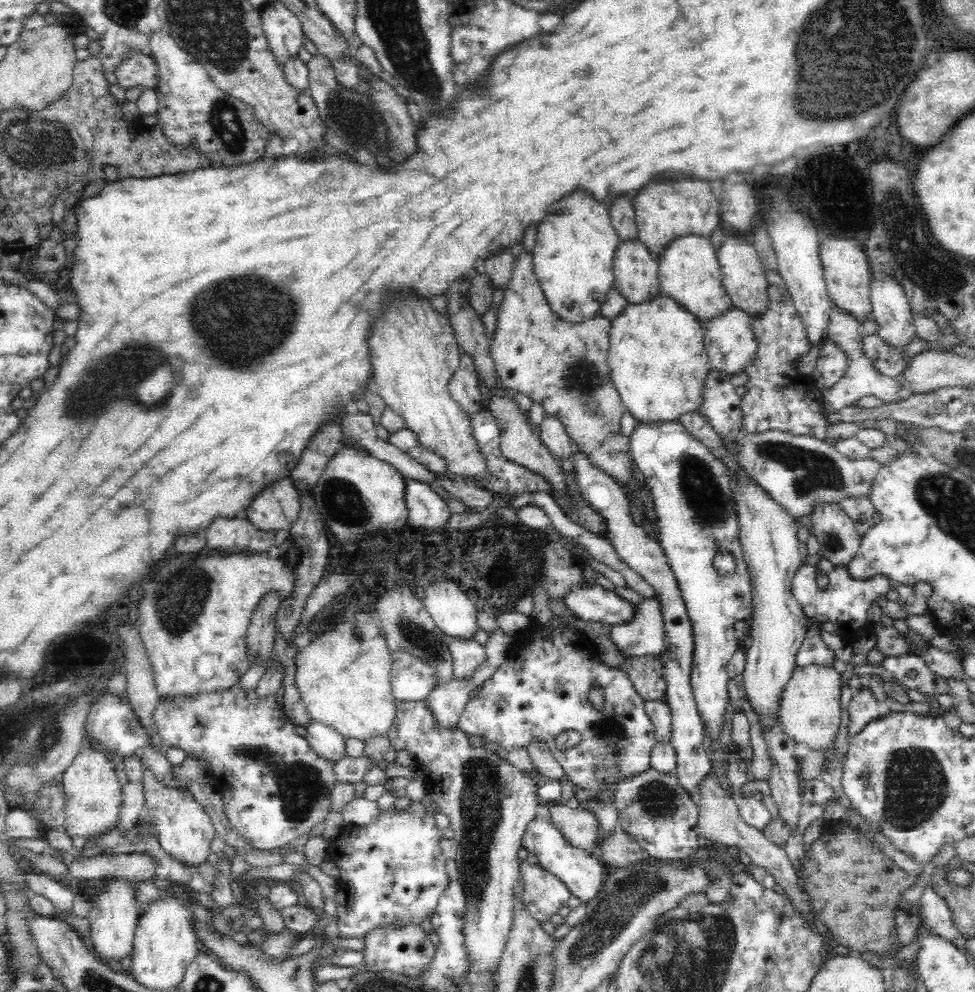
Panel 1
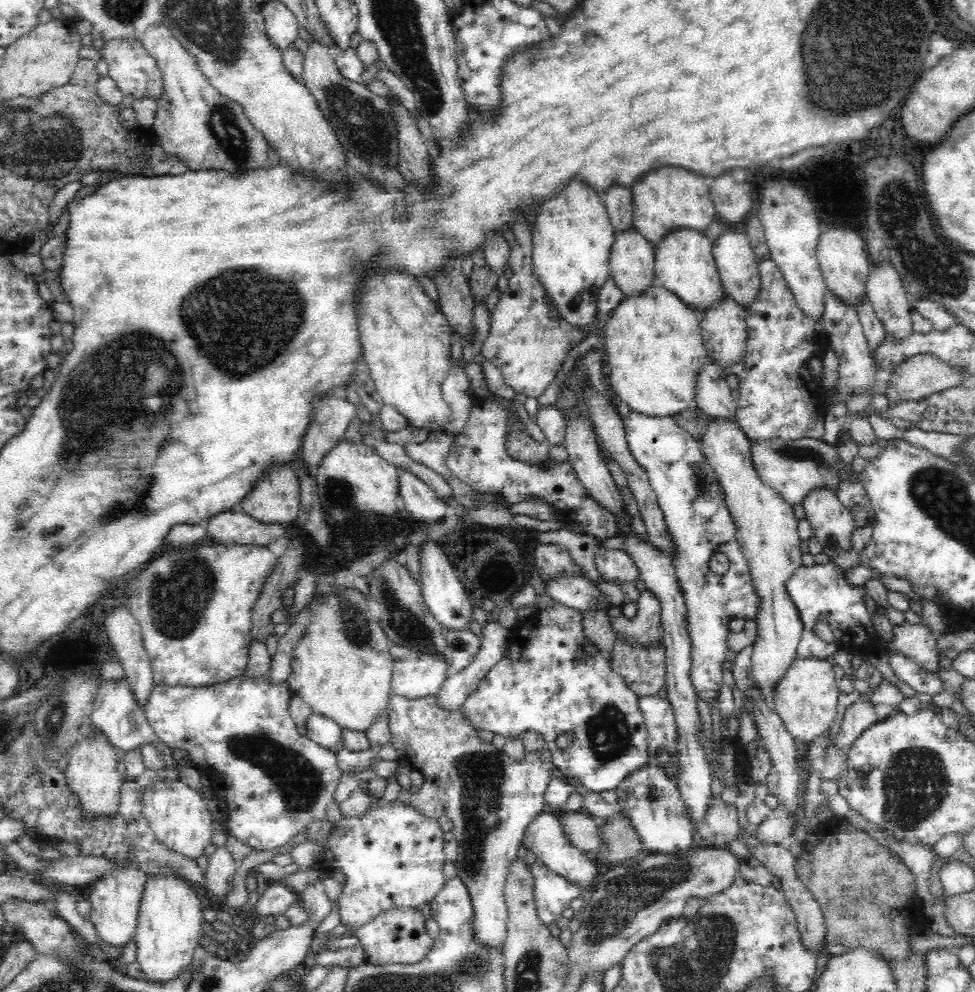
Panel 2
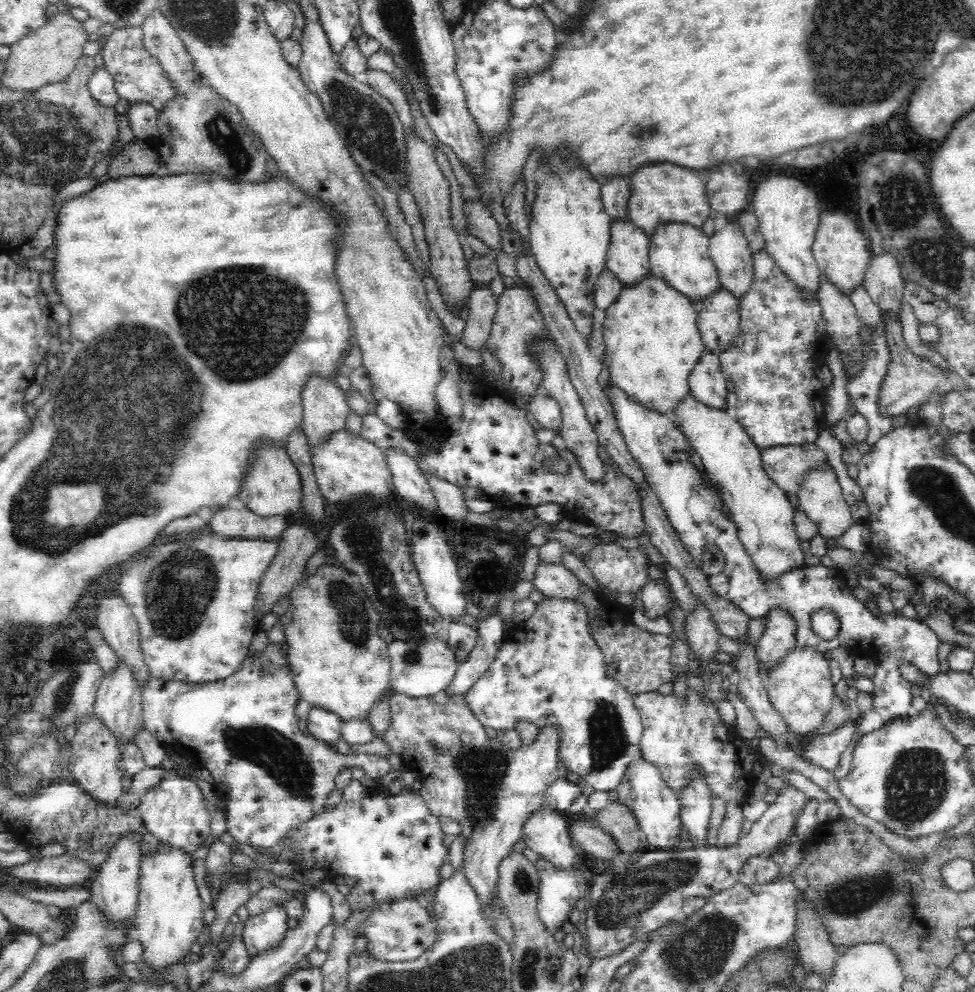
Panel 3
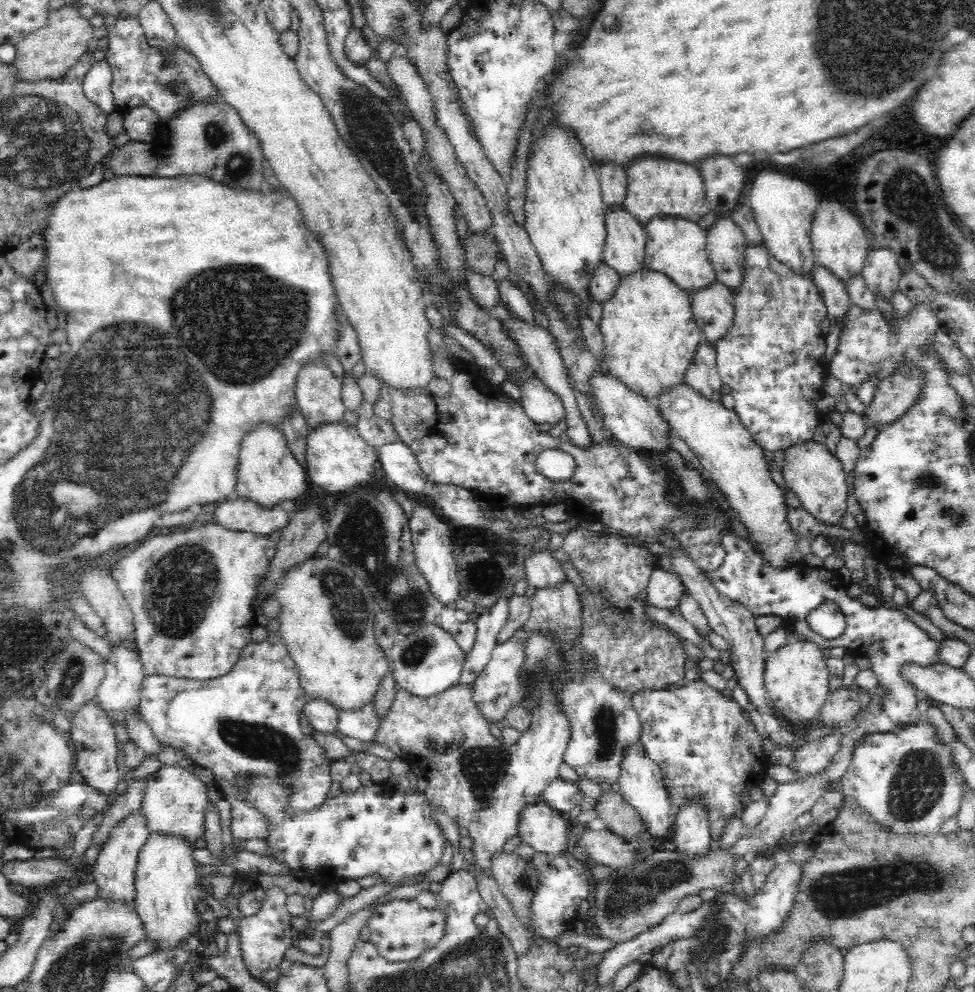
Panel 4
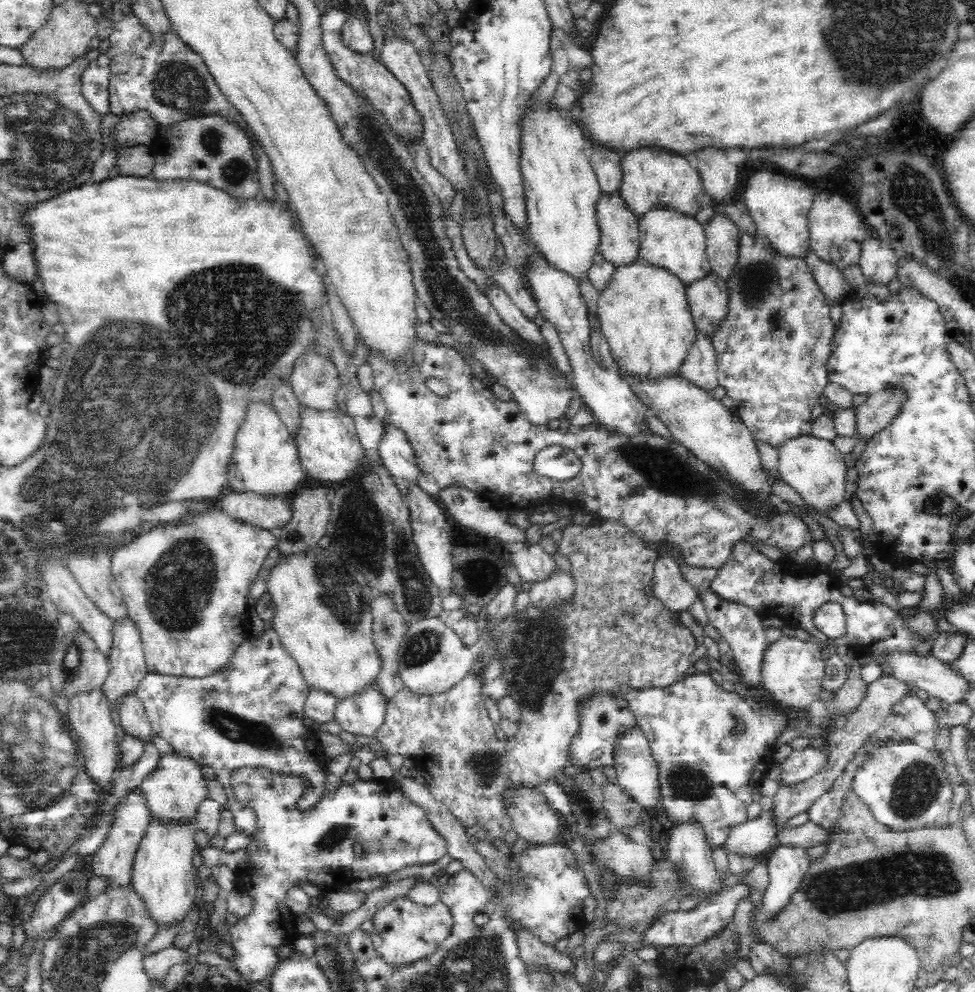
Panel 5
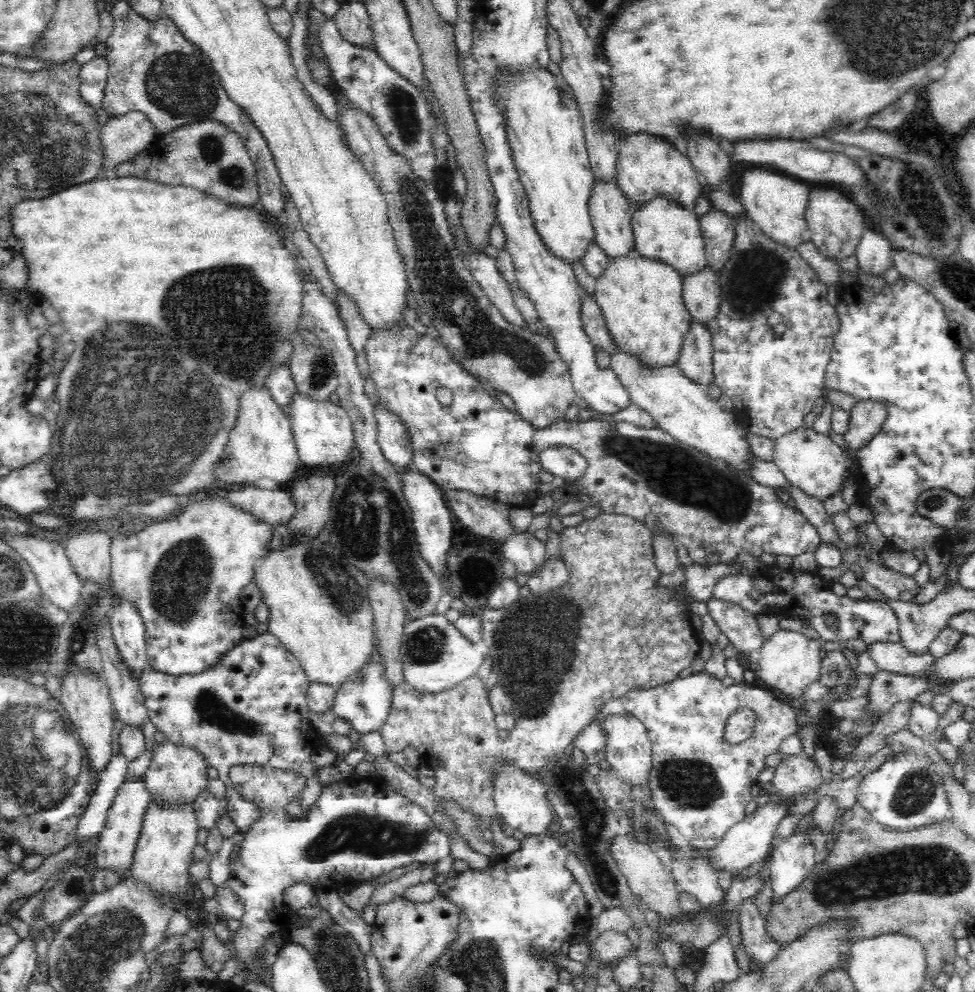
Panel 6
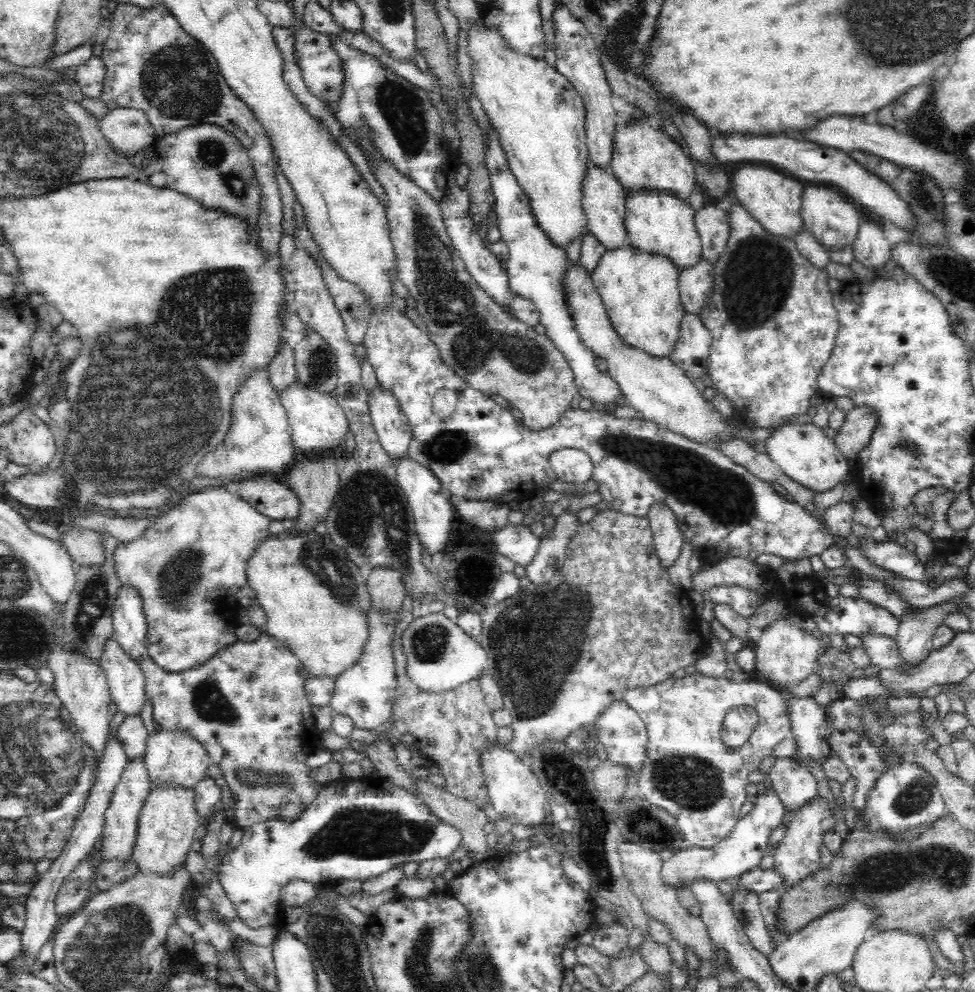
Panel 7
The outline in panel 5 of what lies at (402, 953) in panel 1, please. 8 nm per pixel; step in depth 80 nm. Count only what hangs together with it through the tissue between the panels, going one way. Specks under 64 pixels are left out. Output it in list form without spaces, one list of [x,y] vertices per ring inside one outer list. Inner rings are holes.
[[[406,897],[396,898],[387,906],[381,907],[371,920],[374,928],[370,940],[375,952],[394,970],[422,965],[423,959],[431,957],[438,950],[438,946],[447,940],[454,924],[452,910],[444,902],[436,902],[434,906],[422,906]]]

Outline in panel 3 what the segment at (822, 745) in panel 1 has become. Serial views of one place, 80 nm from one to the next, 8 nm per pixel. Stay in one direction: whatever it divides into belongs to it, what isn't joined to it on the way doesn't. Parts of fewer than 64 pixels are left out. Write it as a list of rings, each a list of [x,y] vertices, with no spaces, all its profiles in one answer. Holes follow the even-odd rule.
[[[794,646],[780,661],[766,667],[765,681],[769,701],[786,721],[792,736],[816,734],[817,726],[834,698],[828,656],[812,646]]]

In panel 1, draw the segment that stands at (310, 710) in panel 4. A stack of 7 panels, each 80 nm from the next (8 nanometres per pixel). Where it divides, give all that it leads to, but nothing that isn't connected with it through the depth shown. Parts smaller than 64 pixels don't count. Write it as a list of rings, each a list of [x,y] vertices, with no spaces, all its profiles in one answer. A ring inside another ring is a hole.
[[[311,720],[307,726],[308,745],[321,758],[327,759],[333,766],[345,756],[345,738],[318,721]]]

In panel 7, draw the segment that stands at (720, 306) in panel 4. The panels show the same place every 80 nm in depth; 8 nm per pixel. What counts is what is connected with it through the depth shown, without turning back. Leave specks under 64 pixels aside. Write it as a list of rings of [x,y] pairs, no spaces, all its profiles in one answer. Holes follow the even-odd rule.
[[[698,259],[693,265],[682,267],[679,272],[679,294],[682,306],[684,306],[686,313],[699,315],[712,294],[713,263],[706,259]]]

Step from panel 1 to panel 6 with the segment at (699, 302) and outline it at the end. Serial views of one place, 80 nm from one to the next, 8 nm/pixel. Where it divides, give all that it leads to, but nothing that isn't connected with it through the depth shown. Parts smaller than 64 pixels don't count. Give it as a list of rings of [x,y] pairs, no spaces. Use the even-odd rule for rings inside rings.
[[[656,195],[641,203],[632,199],[629,204],[633,207],[629,221],[635,242],[634,249],[639,255],[668,263],[672,269],[679,272],[680,276],[694,274],[707,265],[704,237],[693,210],[680,206],[680,203],[674,199],[666,198],[664,195]]]

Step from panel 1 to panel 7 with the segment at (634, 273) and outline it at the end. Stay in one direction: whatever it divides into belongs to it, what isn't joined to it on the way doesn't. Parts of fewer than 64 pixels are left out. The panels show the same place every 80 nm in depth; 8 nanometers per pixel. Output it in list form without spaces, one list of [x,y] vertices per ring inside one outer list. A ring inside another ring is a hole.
[[[589,156],[585,162],[582,179],[581,205],[586,217],[586,230],[590,231],[607,249],[625,245],[629,242],[623,222],[625,217],[625,198],[627,191],[612,170],[595,163]]]

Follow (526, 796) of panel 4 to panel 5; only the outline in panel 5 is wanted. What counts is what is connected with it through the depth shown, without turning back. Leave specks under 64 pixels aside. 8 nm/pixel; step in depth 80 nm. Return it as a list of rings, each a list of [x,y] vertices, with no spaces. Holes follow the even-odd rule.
[[[596,518],[591,525],[582,526],[580,523],[568,525],[562,530],[563,537],[559,540],[559,550],[561,554],[570,562],[569,572],[573,578],[573,591],[569,597],[558,599],[549,607],[536,607],[530,601],[523,611],[516,615],[516,610],[512,609],[510,614],[500,618],[498,622],[492,621],[490,632],[487,632],[489,646],[495,651],[495,658],[501,663],[501,680],[507,684],[507,692],[519,704],[519,719],[517,720],[516,732],[507,739],[499,739],[494,734],[494,722],[490,720],[484,697],[482,697],[482,676],[470,673],[453,686],[450,690],[431,695],[421,695],[412,692],[406,685],[401,688],[388,702],[385,720],[382,726],[376,731],[375,737],[386,750],[388,755],[411,756],[416,765],[417,772],[429,773],[432,777],[427,788],[437,802],[443,803],[455,818],[460,820],[464,827],[480,825],[481,829],[487,833],[486,840],[494,843],[497,839],[503,839],[512,829],[512,821],[502,809],[501,794],[506,787],[528,786],[539,787],[546,780],[551,779],[563,765],[570,760],[570,746],[573,738],[580,730],[582,724],[584,704],[588,704],[592,698],[600,696],[624,696],[629,690],[644,690],[648,687],[670,686],[674,681],[685,676],[686,670],[692,666],[690,658],[696,650],[696,639],[692,636],[692,631],[680,621],[678,611],[668,608],[664,602],[658,598],[655,589],[648,590],[654,586],[655,563],[658,558],[657,550],[650,546],[636,529],[632,529],[620,519]]]

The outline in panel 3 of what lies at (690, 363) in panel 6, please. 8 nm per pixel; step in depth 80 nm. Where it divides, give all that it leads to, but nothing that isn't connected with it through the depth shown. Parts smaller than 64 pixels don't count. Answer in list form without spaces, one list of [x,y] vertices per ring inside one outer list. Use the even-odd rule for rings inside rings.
[[[706,349],[702,352],[688,375],[688,384],[689,392],[698,401],[717,410],[727,410],[726,379],[720,368],[719,356],[714,352]]]

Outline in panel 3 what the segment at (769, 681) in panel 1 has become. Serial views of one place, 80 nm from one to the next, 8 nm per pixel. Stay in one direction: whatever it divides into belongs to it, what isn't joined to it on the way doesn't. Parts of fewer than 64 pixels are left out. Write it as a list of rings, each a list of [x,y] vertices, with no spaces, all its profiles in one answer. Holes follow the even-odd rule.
[[[688,393],[676,403],[676,406],[672,407],[669,416],[673,418],[676,427],[687,439],[689,448],[695,450],[700,456],[706,475],[719,491],[724,505],[730,510],[731,521],[738,529],[738,537],[744,543],[754,566],[760,569],[762,577],[766,581],[775,579],[785,572],[804,566],[805,554],[800,549],[800,540],[794,528],[792,516],[794,508],[788,500],[786,492],[776,485],[774,479],[764,469],[759,446],[752,441],[736,415],[730,410],[711,408],[702,401],[698,401],[692,393]],[[772,610],[764,618],[766,628],[757,643],[756,653],[764,666],[768,667],[780,661],[796,646],[796,625],[783,610]]]

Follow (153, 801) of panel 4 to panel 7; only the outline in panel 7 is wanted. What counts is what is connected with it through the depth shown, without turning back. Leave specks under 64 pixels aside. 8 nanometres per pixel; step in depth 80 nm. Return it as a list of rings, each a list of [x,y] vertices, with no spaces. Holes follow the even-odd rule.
[[[160,727],[150,732],[145,740],[145,764],[151,783],[179,783],[194,790],[194,786],[208,773],[208,752],[192,733],[174,727]]]

